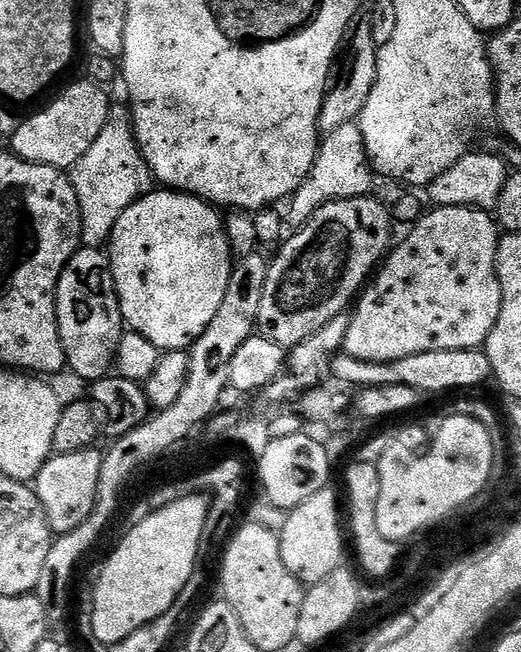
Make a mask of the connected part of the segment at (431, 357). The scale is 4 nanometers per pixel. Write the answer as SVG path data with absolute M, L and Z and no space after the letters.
M480 348L430 350L426 354L410 354L410 358L398 358L394 362L366 362L353 356L337 354L332 359L330 376L340 384L349 384L352 390L374 386L410 386L421 394L476 388L493 379L488 356Z

